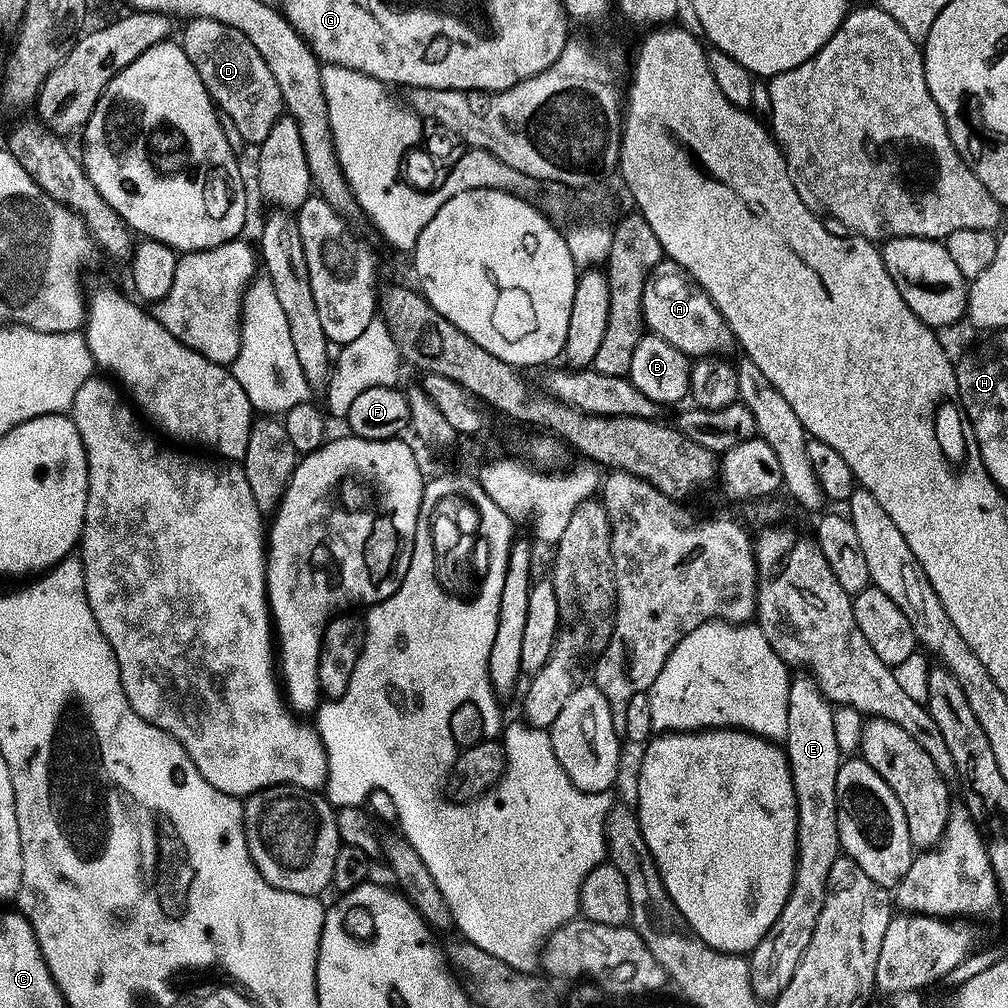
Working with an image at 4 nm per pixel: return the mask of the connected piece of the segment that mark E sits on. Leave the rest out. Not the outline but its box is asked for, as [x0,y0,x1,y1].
[747,674,842,1002]

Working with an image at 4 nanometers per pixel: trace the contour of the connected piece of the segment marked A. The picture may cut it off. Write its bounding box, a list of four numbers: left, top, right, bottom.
[642,259,733,358]

